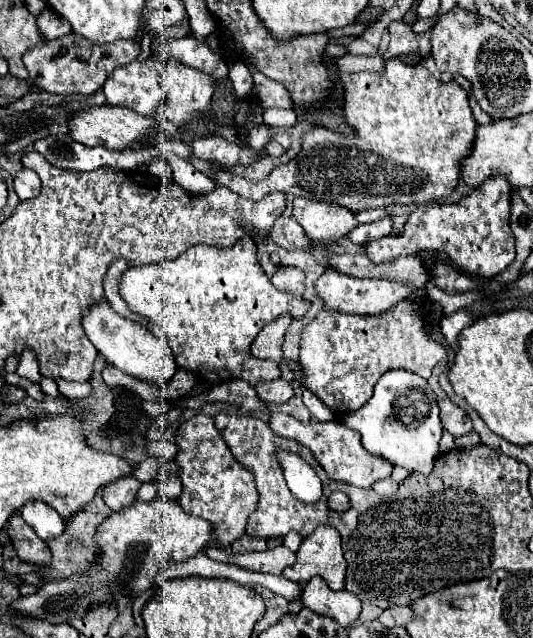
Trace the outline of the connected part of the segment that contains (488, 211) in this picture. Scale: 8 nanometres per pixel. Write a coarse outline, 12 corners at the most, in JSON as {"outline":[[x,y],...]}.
{"outline":[[487,178],[369,242],[373,264],[437,252],[475,278],[515,260],[513,188]]}

